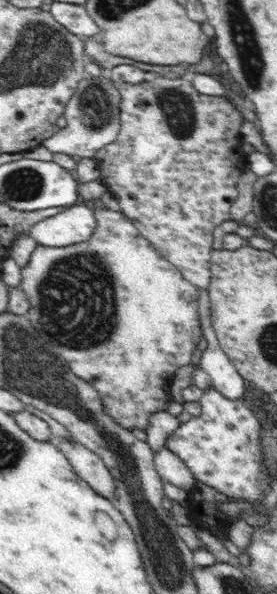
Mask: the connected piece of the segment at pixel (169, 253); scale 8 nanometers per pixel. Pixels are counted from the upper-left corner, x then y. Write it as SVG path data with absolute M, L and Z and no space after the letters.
M160 75L156 79L138 84L117 82L116 89L120 90L120 130L116 140L104 146L103 149L97 150L94 159L99 163L101 172L101 182L107 187L118 200L121 212L126 218L136 225L136 229L150 241L150 245L158 251L162 257L172 263L178 272L184 275L184 278L190 281L197 289L207 290L210 286L210 258L212 249L212 232L216 226L222 222L231 220L230 208L238 196L238 180L240 174L246 170L246 154L241 150L240 126L245 121L243 115L234 108L234 105L226 97L209 96L201 94L192 85L192 81L178 78L170 78Z

